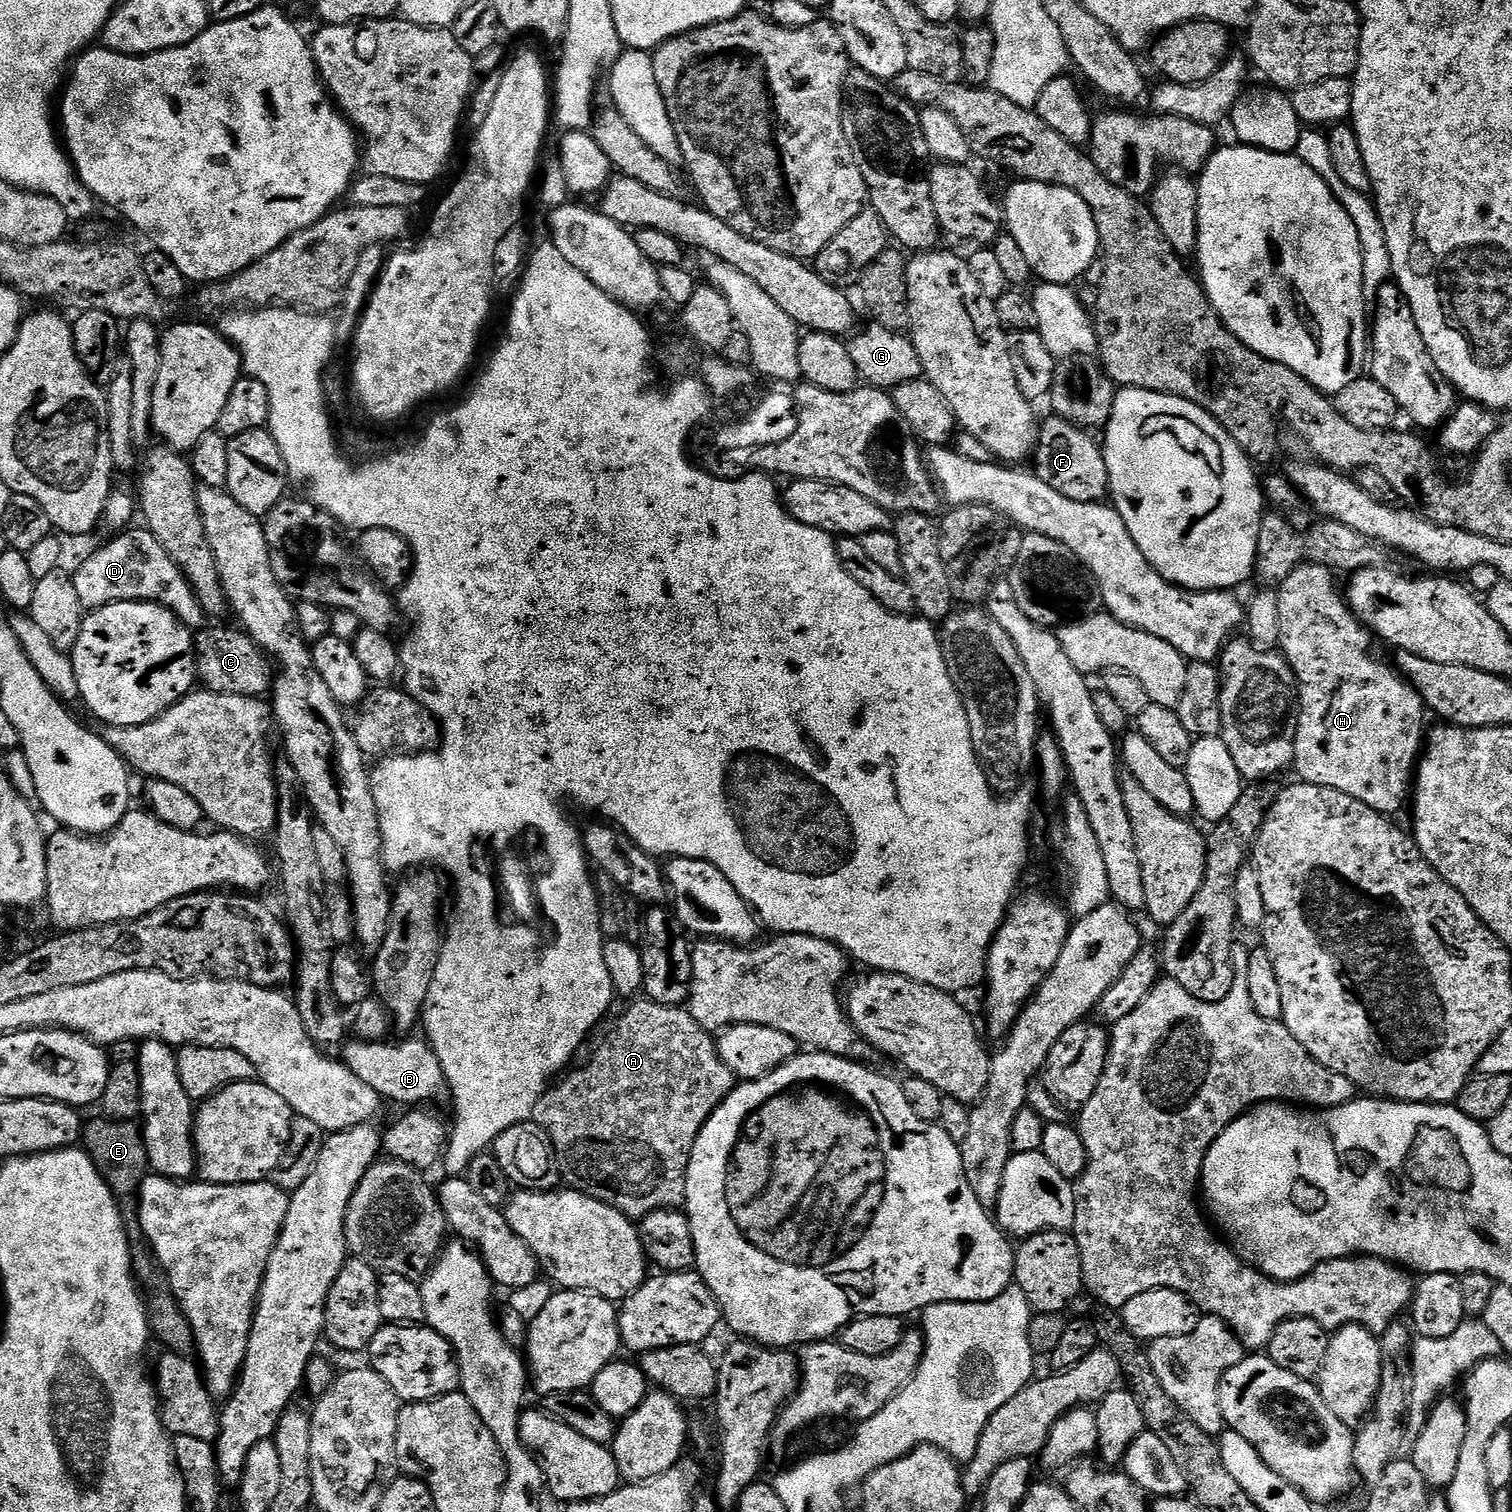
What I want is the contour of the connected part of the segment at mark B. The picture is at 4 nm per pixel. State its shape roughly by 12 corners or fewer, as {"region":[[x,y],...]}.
{"region":[[349,1039],[343,1063],[385,1101],[424,1106],[448,1083],[427,1039]]}

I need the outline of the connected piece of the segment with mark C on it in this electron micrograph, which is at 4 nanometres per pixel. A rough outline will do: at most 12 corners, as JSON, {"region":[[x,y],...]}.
{"region":[[247,632],[195,633],[210,692],[267,697],[274,665]]}

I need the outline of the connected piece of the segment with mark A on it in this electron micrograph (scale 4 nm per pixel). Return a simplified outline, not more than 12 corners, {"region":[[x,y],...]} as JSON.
{"region":[[637,999],[536,1104],[569,1189],[679,1209],[736,1075]]}

